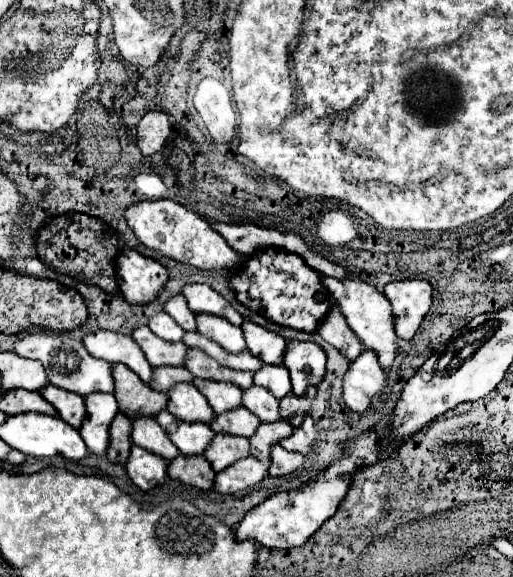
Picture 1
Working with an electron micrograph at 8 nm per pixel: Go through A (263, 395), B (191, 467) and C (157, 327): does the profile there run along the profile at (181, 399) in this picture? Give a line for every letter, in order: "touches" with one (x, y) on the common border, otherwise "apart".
A: apart
B: apart
C: apart

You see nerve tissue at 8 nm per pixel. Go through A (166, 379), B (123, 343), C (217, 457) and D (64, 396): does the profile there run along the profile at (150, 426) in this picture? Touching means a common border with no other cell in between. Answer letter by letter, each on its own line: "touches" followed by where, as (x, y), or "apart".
A: apart
B: apart
C: apart
D: apart

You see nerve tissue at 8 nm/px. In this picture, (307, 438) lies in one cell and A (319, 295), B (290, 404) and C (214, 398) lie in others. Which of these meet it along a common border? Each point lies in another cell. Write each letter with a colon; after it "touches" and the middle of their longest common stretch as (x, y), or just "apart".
A: apart
B: touches (302, 421)
C: apart

